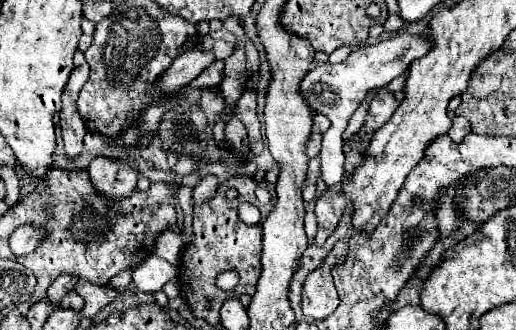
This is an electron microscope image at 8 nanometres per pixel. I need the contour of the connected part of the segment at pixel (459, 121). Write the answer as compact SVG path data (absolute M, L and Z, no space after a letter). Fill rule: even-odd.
M453 117L453 125L451 125L451 129L449 129L447 135L449 135L453 141L457 141L457 139L463 139L469 131L471 131L471 125L469 125L467 119L463 119L463 117Z

